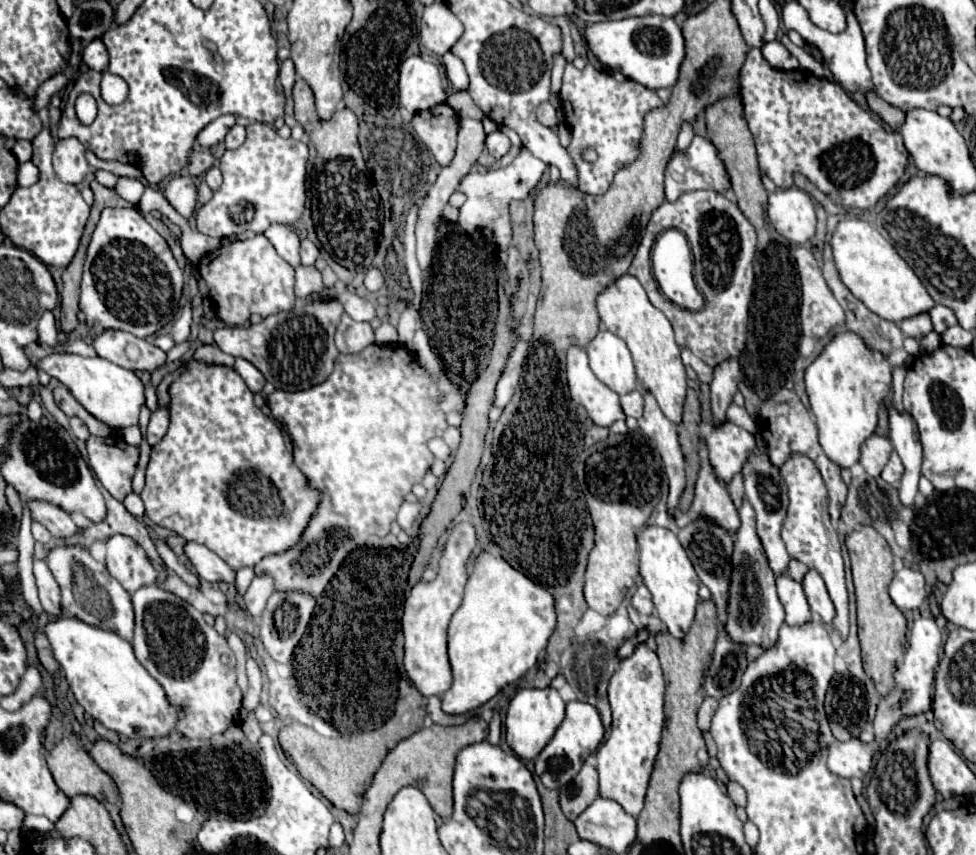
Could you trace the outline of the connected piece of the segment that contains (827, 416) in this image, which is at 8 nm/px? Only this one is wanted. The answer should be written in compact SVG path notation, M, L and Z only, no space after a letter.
M839 332L805 370L805 386L819 430L823 452L841 468L859 460L859 446L875 434L879 406L891 392L891 362L883 352L871 350L857 332Z

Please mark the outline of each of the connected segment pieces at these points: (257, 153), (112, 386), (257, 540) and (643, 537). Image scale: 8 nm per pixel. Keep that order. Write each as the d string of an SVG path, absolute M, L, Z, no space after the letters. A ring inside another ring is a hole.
M249 124L247 140L237 150L227 150L219 160L219 168L223 172L223 184L213 192L213 198L195 210L195 228L201 234L223 238L233 236L245 230L263 232L269 224L295 224L301 218L305 208L305 164L307 164L307 144L297 142L293 138L279 138L273 126L269 124ZM249 202L255 208L255 216L251 222L237 224L231 218L231 208Z
M71 352L49 354L39 362L37 368L57 378L87 412L91 412L95 418L99 418L107 426L125 428L125 426L137 424L139 408L145 404L145 392L143 392L143 382L137 378L133 370L127 370L99 356L85 358Z
M189 360L189 362L185 362L185 372L181 372L171 382L169 396L171 396L169 430L163 436L163 440L151 448L149 466L147 466L147 472L145 472L147 482L145 482L145 488L141 492L141 500L145 502L145 516L151 520L151 524L169 528L175 534L183 536L185 540L193 540L193 542L199 542L199 544L207 546L221 560L225 560L231 566L231 570L235 570L235 572L239 568L253 568L253 564L257 564L263 556L273 554L273 552L283 552L285 548L291 548L293 544L297 544L297 540L301 538L301 532L305 530L305 524L309 522L309 516L313 514L313 508L317 508L319 492L313 492L307 486L305 476L301 476L301 472L293 464L291 452L287 452L287 448L285 448L285 440L283 440L283 434L281 434L279 426L269 416L265 416L261 412L261 408L255 406L253 392L247 388L247 384L241 380L241 376L229 366L207 364L207 362L201 362L201 360Z
M649 524L637 532L637 546L639 546L639 574L653 596L653 604L659 618L675 638L685 636L685 632L693 622L695 606L699 602L697 594L699 578L693 570L691 560L687 558L685 548L681 546L673 530L655 524Z

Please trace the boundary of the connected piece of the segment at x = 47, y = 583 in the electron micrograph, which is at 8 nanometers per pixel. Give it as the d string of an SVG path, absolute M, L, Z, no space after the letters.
M35 560L33 564L33 572L35 572L35 580L37 580L37 590L39 590L39 600L45 612L49 614L59 614L61 610L61 596L59 596L59 586L51 574L51 570L47 568L45 560Z

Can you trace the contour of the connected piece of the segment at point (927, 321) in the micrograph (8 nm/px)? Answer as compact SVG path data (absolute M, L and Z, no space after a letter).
M927 312L923 314L917 314L917 316L911 316L911 318L905 318L899 322L899 328L911 336L911 338L917 338L921 340L923 336L927 336L931 330L933 330L933 324L931 324L931 316Z

